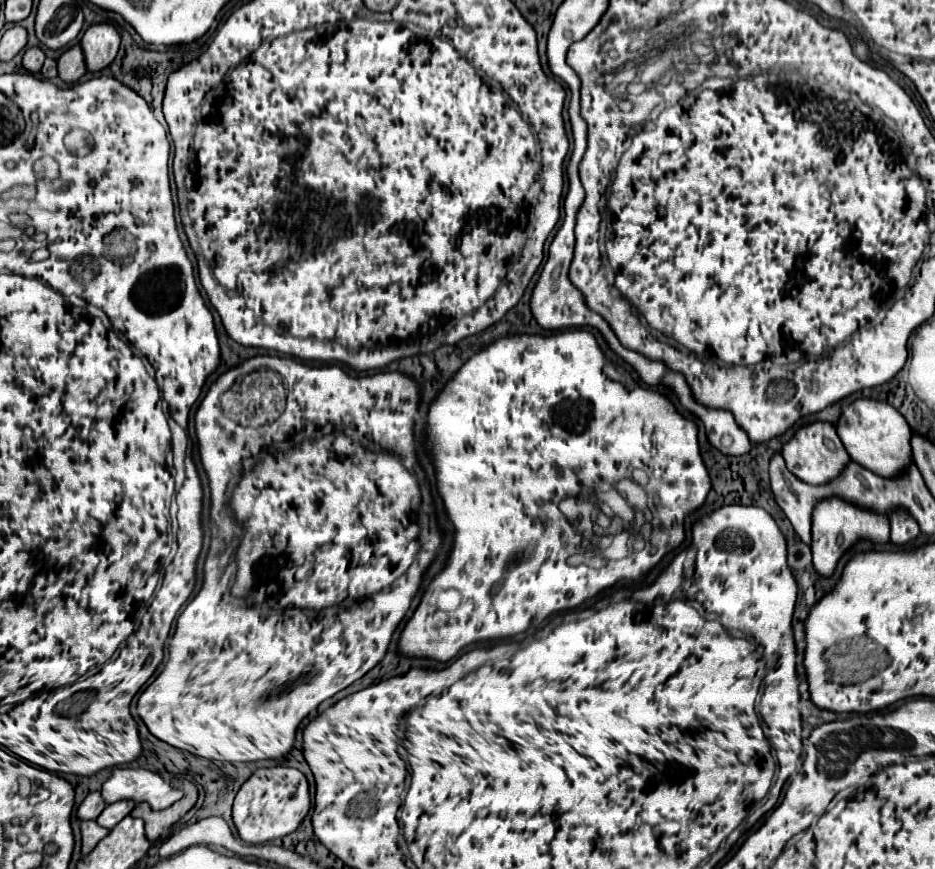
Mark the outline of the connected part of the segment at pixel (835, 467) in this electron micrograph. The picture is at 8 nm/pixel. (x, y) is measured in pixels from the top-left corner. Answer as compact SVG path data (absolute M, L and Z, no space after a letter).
M811 422L797 428L797 432L793 434L793 442L785 442L781 454L787 462L787 470L807 484L825 484L833 480L851 460L831 422Z

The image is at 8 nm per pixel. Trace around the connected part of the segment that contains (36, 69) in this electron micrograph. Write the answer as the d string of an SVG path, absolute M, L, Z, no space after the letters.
M35 46L35 48L27 48L25 56L23 56L23 66L33 72L33 74L39 74L41 68L43 68L43 62L45 62L45 52Z

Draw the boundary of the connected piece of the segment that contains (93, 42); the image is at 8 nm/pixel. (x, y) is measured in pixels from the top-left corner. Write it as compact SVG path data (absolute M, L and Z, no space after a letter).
M111 22L93 24L81 38L81 48L87 58L87 70L97 72L113 62L121 44L121 34Z

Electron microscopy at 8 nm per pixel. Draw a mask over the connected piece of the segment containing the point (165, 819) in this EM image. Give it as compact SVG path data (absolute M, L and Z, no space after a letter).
M175 778L175 780L171 780L171 784L173 784L175 788L179 788L179 790L185 792L185 796L183 796L177 804L173 804L173 806L169 806L169 808L165 808L165 810L155 812L149 804L141 802L141 804L137 804L137 806L133 808L133 812L131 812L131 816L141 818L141 820L145 822L145 834L147 834L147 838L149 838L151 842L159 840L159 838L161 838L175 822L179 822L179 820L195 806L195 802L197 802L197 786L195 786L193 782L189 782L189 780L185 780L185 778Z

